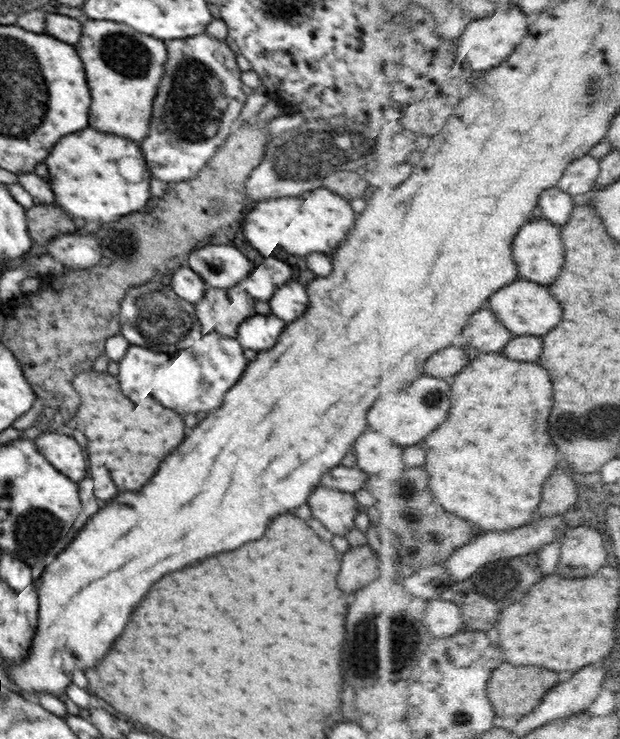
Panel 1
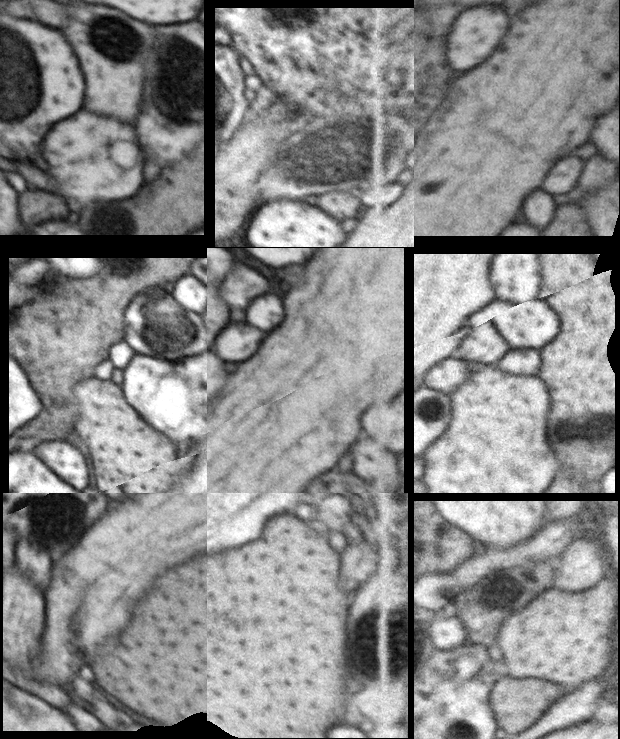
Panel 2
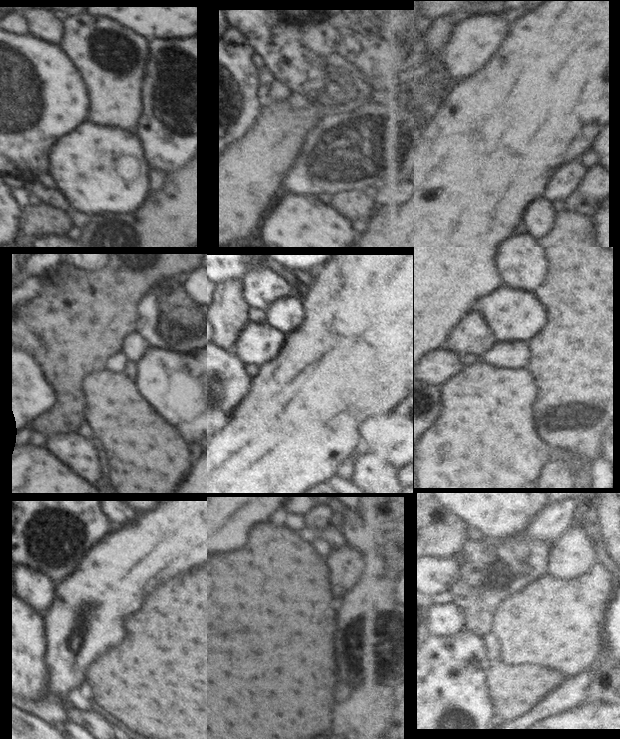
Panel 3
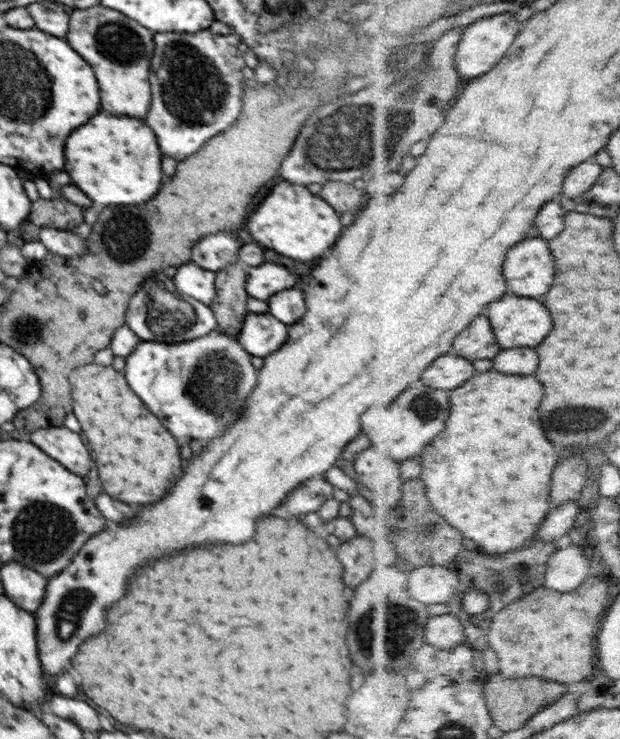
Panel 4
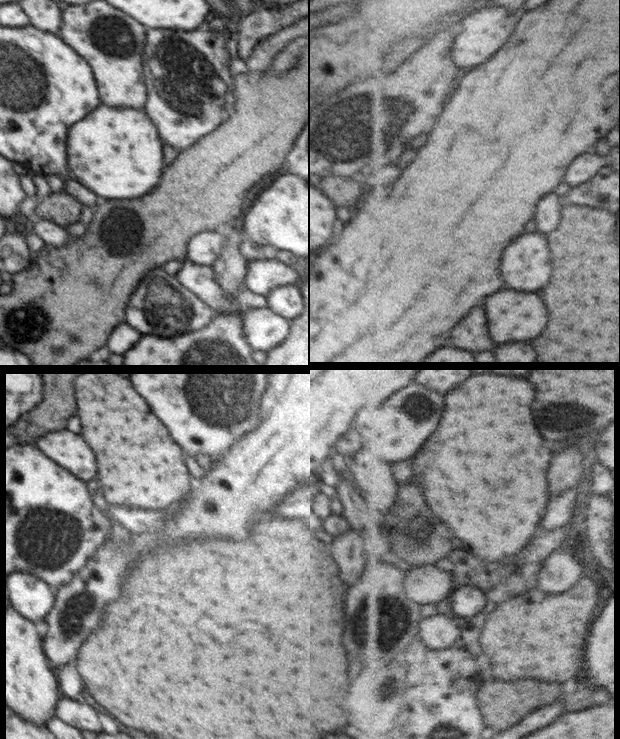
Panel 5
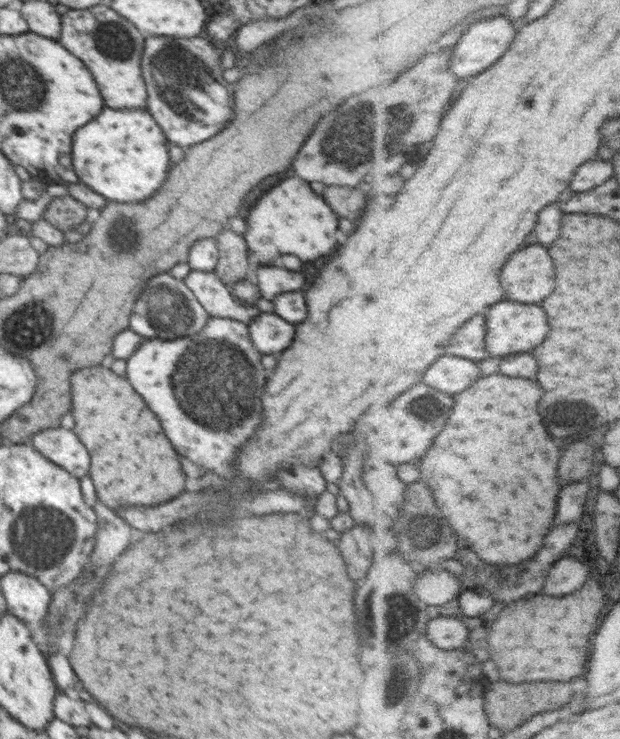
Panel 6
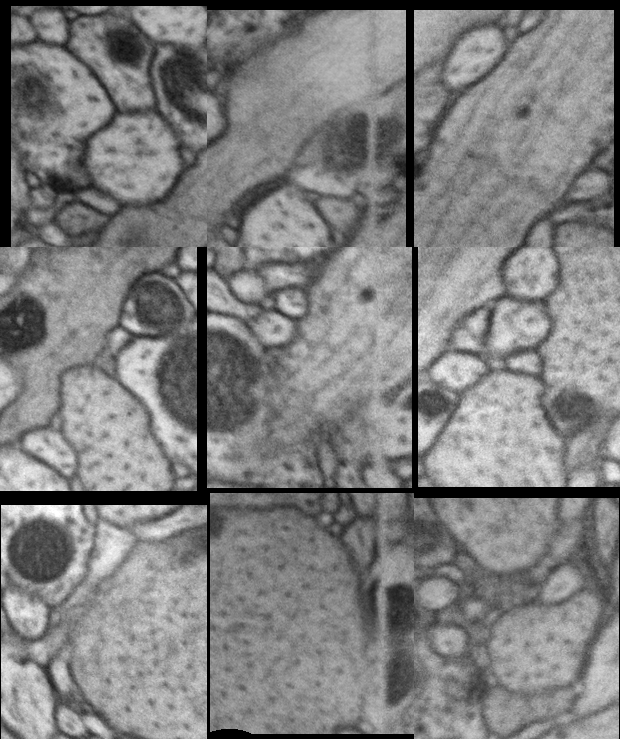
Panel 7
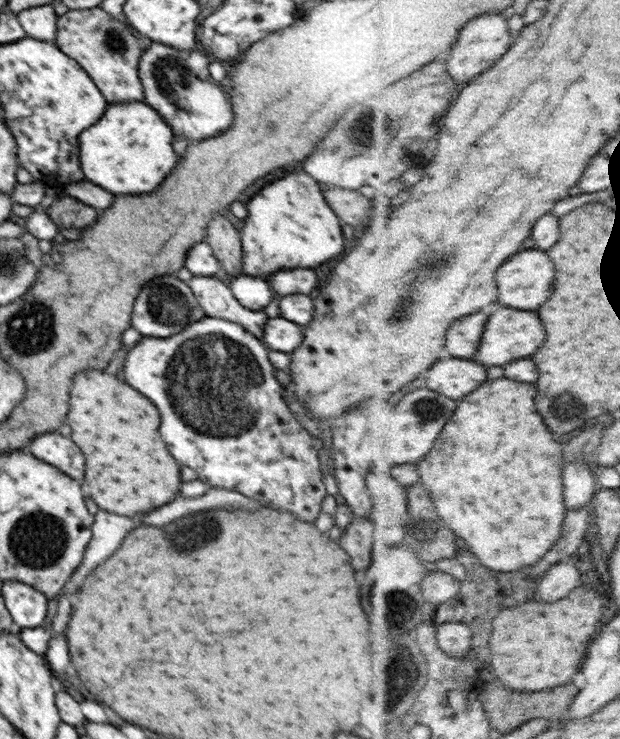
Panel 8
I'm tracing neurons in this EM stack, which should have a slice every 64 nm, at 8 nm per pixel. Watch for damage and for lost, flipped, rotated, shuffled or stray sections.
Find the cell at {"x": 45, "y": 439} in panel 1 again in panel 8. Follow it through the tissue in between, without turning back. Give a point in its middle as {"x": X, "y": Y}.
{"x": 60, "y": 452}

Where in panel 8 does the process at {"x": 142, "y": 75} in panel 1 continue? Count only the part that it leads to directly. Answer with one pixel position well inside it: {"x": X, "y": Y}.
{"x": 105, "y": 47}

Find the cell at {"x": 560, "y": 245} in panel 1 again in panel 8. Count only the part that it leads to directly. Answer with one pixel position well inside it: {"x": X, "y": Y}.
{"x": 527, "y": 282}

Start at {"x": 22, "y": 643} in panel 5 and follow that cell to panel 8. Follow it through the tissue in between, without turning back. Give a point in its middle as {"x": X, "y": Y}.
{"x": 17, "y": 680}

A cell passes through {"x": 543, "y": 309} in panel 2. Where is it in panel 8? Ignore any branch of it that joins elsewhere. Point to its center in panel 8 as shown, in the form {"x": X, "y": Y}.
{"x": 512, "y": 335}

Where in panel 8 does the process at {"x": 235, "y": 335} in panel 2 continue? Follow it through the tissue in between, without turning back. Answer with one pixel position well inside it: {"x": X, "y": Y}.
{"x": 280, "y": 334}

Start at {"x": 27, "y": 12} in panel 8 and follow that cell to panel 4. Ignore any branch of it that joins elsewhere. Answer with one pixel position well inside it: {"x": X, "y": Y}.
{"x": 52, "y": 20}

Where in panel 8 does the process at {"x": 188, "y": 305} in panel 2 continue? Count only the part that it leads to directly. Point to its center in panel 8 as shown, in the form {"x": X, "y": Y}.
{"x": 214, "y": 296}

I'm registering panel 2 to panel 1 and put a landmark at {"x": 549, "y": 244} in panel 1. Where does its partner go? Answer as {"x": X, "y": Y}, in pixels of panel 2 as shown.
{"x": 528, "y": 262}

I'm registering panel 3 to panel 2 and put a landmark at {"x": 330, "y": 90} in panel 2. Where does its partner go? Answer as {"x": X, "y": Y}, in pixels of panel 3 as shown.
{"x": 344, "y": 88}

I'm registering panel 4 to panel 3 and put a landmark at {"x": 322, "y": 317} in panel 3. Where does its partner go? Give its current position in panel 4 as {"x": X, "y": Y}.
{"x": 322, "y": 309}

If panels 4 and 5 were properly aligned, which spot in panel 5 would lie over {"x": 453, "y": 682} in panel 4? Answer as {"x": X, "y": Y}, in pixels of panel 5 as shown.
{"x": 446, "y": 682}

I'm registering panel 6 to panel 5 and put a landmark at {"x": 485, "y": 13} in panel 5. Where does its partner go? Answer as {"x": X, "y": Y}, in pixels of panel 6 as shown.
{"x": 487, "y": 21}

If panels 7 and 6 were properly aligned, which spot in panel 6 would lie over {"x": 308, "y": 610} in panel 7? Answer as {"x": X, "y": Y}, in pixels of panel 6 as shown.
{"x": 305, "y": 615}

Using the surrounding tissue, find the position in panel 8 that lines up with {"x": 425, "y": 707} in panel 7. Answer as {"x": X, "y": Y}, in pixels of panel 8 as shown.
{"x": 426, "y": 702}

